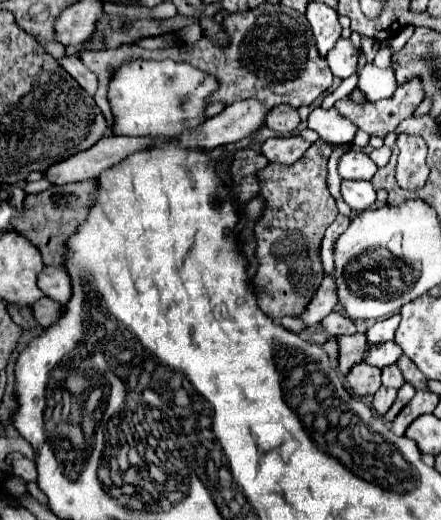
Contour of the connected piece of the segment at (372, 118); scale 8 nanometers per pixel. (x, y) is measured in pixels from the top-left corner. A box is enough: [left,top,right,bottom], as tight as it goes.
[334,77,424,137]

